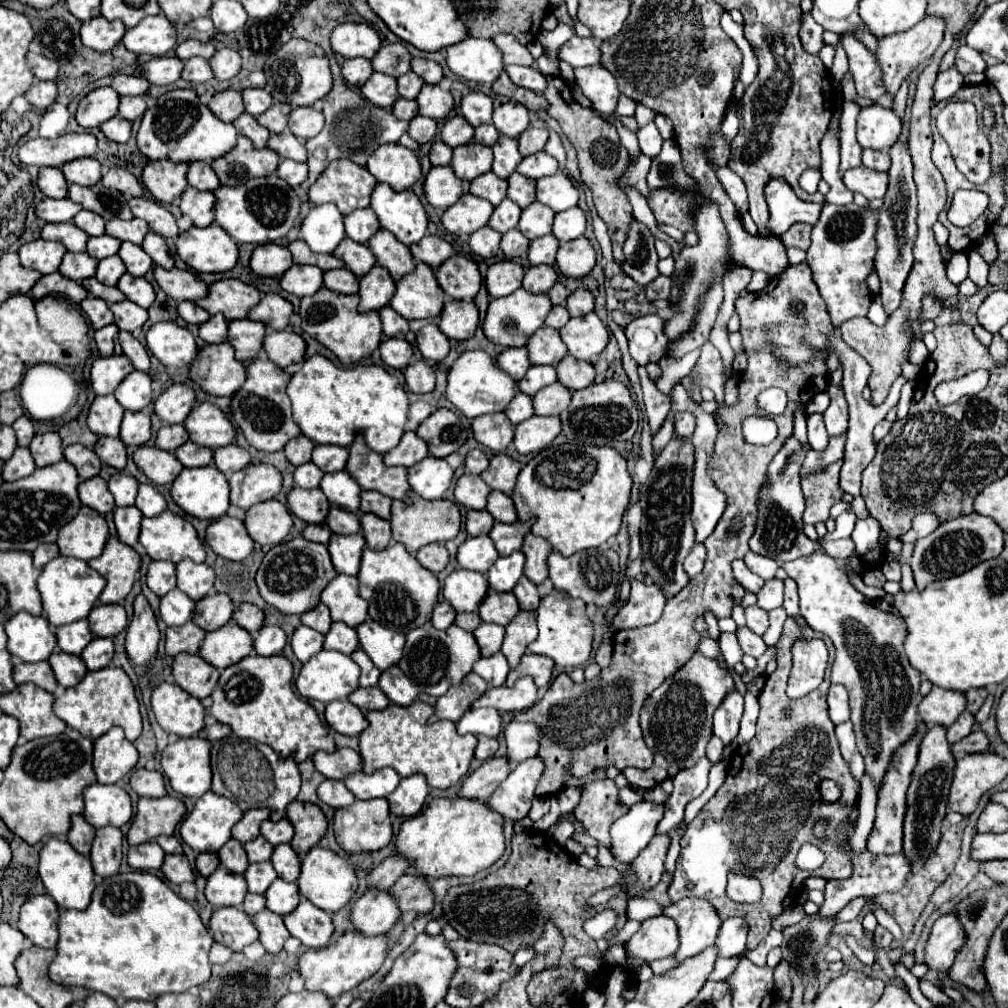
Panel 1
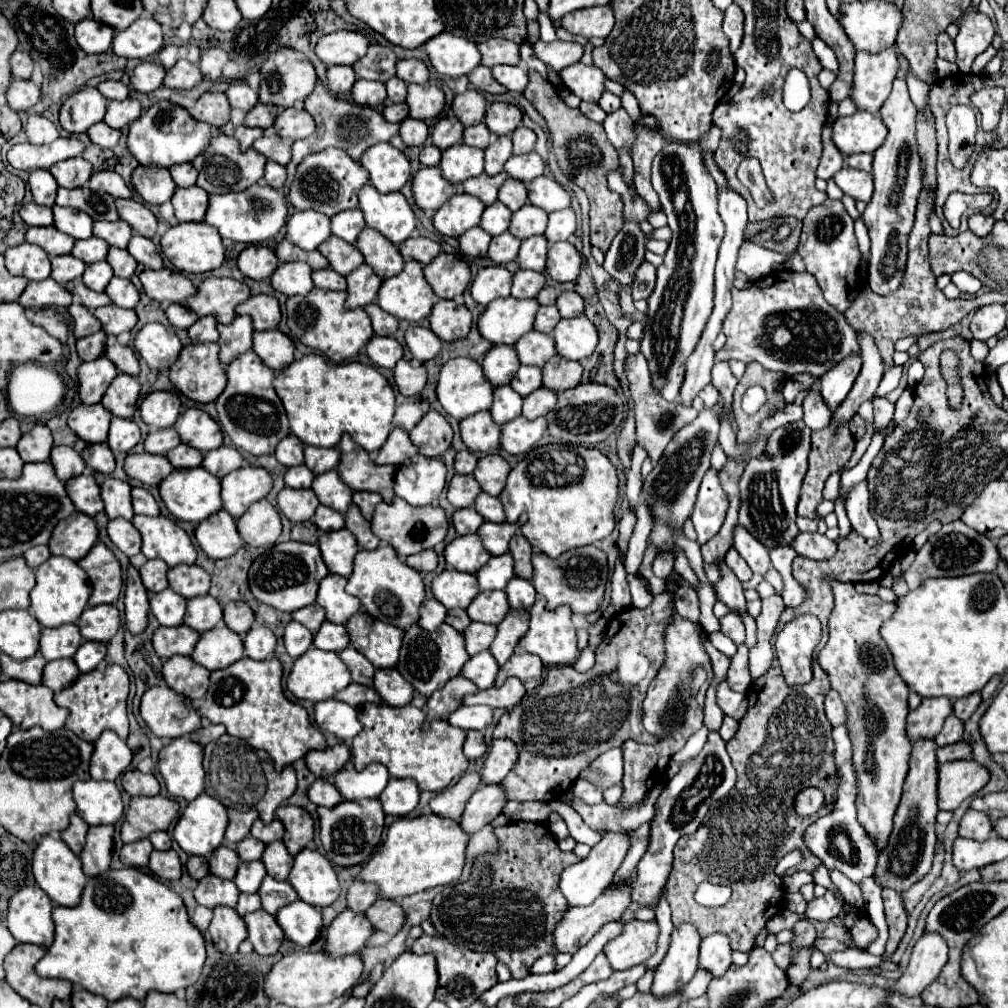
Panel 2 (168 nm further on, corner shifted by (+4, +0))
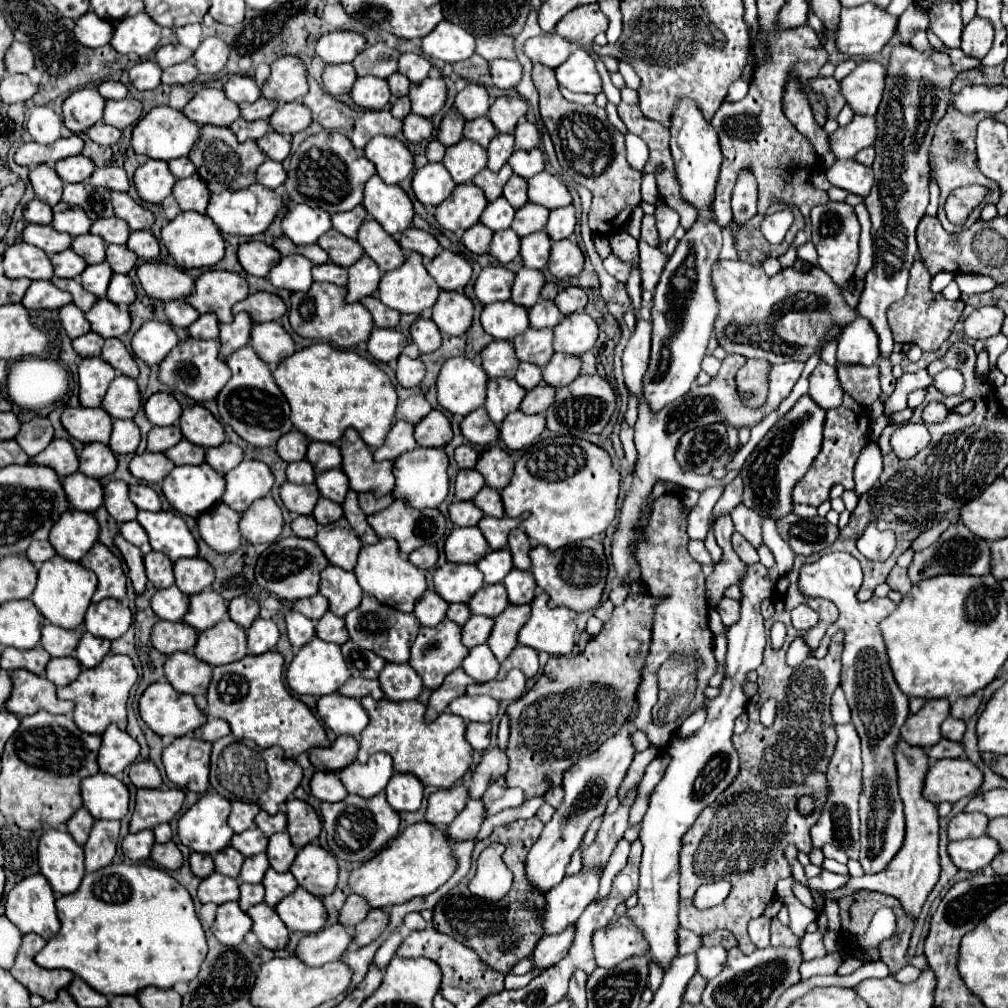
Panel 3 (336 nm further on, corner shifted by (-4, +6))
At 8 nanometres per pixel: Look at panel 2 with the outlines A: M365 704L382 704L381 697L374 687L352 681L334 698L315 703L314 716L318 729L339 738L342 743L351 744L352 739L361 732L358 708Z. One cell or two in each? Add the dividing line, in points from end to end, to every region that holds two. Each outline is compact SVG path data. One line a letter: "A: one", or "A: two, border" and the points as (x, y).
A: two, border (334, 696), (336, 699), (344, 701), (357, 709)

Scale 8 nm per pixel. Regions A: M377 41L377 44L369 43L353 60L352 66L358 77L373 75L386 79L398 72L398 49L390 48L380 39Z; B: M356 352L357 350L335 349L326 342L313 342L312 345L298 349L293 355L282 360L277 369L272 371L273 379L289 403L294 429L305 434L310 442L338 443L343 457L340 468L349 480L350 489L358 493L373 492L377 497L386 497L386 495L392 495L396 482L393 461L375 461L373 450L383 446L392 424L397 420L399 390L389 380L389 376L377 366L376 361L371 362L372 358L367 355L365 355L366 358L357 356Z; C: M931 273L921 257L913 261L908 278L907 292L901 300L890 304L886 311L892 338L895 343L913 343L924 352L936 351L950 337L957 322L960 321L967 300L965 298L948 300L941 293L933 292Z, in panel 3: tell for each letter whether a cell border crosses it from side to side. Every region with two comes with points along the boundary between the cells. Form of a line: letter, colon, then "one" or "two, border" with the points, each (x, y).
A: one
B: two, border (338, 442), (343, 433), (351, 426), (373, 449)
C: one

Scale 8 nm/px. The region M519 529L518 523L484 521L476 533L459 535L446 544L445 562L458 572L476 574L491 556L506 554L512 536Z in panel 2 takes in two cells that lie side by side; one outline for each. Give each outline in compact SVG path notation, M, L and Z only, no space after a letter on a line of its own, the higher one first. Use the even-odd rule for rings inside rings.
M484 521L476 533L479 535L479 539L481 539L483 548L491 556L501 556L501 554L506 554L512 536L518 533L519 529L518 523Z
M477 533L457 536L446 544L444 558L448 567L458 572L476 574L491 558Z

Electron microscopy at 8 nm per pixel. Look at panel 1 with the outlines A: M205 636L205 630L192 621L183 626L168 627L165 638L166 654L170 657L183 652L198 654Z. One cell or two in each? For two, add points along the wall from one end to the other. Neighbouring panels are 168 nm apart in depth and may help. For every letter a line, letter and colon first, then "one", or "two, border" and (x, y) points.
A: one

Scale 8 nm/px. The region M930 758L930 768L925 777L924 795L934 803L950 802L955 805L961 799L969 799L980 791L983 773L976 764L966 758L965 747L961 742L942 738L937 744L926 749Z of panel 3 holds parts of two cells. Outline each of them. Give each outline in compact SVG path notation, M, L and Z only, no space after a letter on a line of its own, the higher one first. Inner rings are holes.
M942 738L937 744L926 749L930 761L941 760L942 758L964 758L966 757L965 747L961 742L955 742L948 738Z
M966 757L942 758L930 763L924 795L934 803L950 802L955 805L957 801L978 793L983 780L980 768Z

